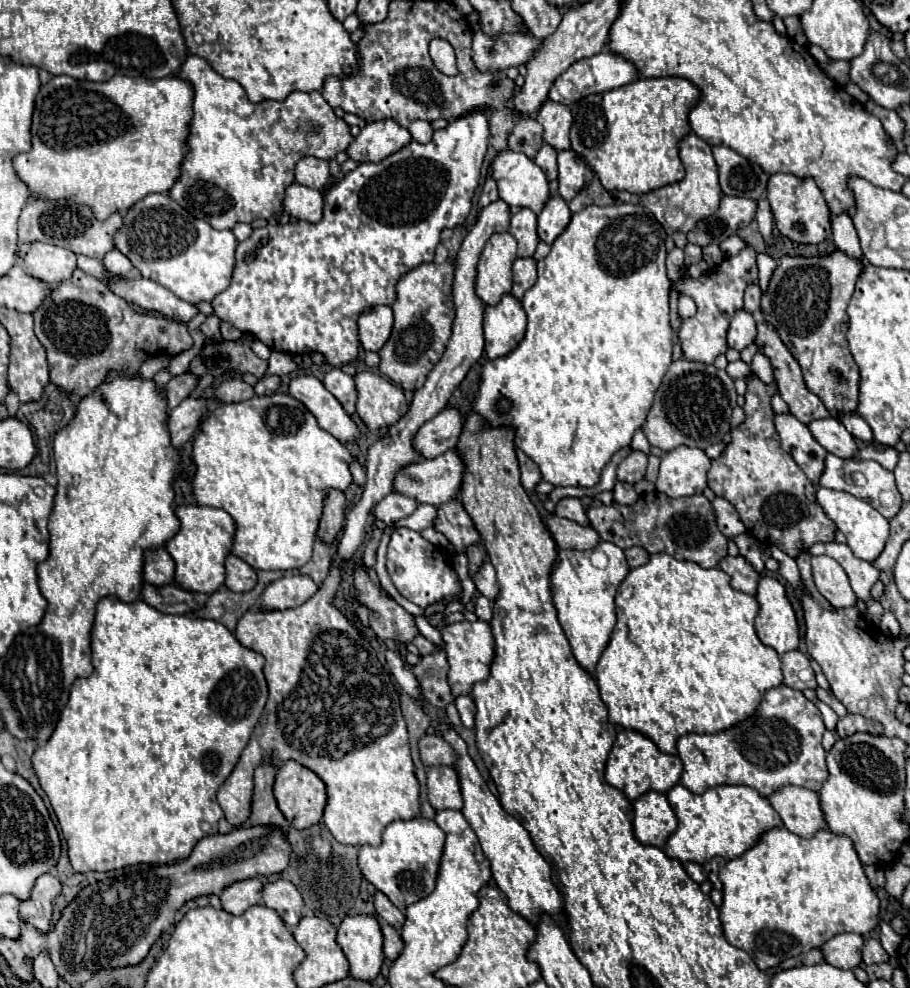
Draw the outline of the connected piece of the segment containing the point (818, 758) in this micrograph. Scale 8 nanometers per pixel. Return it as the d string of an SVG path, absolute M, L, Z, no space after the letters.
M780 686L764 694L758 712L730 730L718 734L686 734L678 740L678 756L684 764L682 784L702 794L722 784L756 788L764 798L792 784L818 792L828 778L822 734L826 726L814 702L800 690Z

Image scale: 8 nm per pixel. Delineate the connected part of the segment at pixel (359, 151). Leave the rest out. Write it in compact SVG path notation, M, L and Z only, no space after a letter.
M388 118L368 124L346 152L356 162L378 162L404 148L408 142L412 142L408 128Z

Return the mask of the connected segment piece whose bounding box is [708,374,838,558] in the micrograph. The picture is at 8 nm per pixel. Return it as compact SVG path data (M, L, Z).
M758 376L748 378L744 412L746 420L730 430L732 442L712 460L708 486L716 496L728 500L738 510L746 530L762 544L776 544L782 552L796 558L816 542L832 542L836 524L826 516L816 500L816 486L806 480L806 474L794 458L782 450L774 428L774 410L770 398L778 394L776 382L764 384Z

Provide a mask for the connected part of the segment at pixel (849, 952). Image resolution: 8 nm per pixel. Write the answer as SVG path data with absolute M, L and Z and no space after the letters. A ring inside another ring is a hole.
M838 934L822 946L822 952L828 964L852 970L862 962L862 946L864 938L860 934Z

